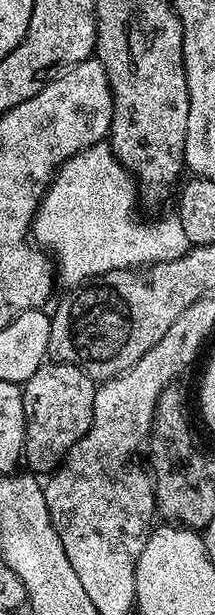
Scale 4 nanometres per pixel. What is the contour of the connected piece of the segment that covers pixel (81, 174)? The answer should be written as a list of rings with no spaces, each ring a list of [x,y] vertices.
[[[101,143],[81,149],[66,164],[55,170],[52,183],[44,192],[40,206],[36,208],[30,237],[41,250],[47,251],[54,258],[58,266],[59,284],[61,281],[68,285],[64,287],[79,287],[89,279],[103,277],[111,269],[140,267],[136,265],[148,267],[158,261],[173,261],[175,257],[184,254],[189,243],[186,231],[182,231],[179,216],[164,217],[161,221],[139,221],[135,213],[136,197],[138,186],[132,174],[112,153],[111,144]]]

